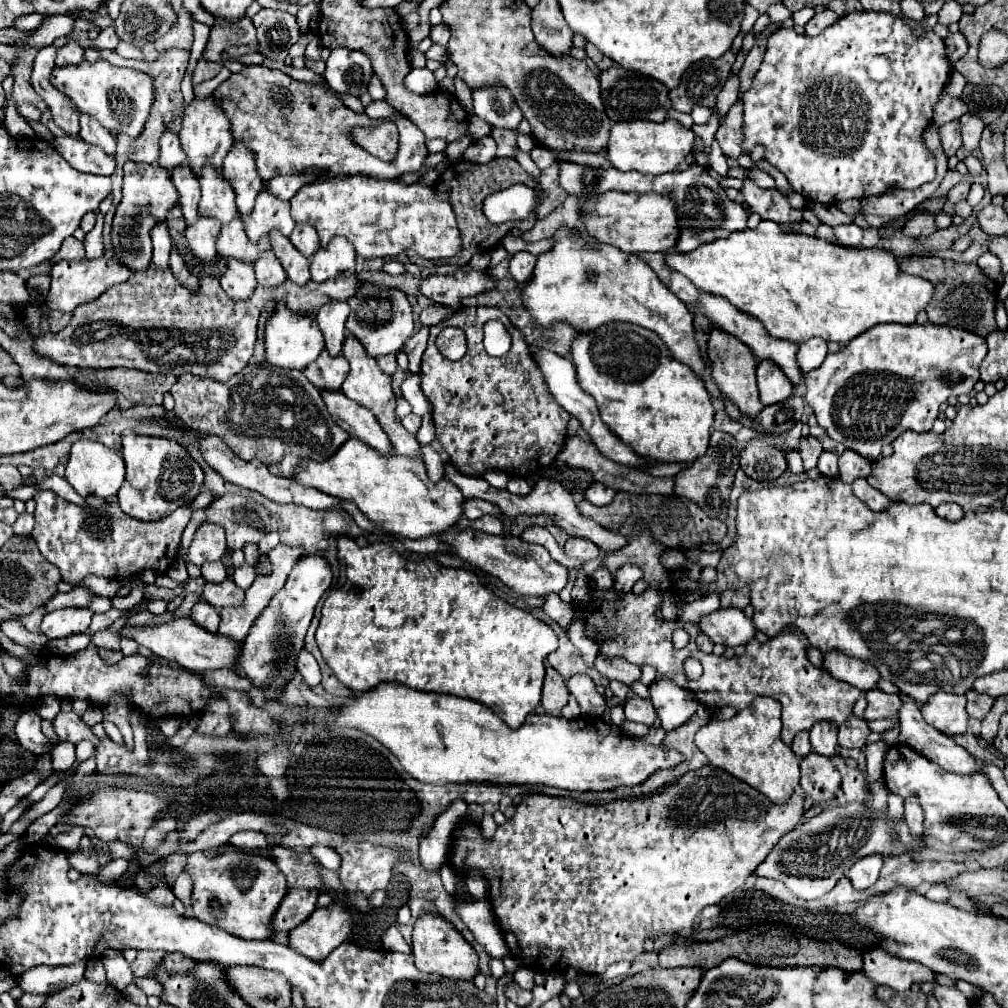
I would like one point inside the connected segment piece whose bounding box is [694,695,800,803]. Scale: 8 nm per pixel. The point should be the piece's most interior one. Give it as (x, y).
(748, 746)

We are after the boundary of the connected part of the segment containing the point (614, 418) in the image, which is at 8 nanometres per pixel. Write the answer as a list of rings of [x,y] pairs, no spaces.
[[[608,323],[590,335],[576,335],[572,343],[580,387],[598,403],[602,421],[642,459],[660,463],[694,463],[708,449],[714,407],[704,381],[684,363],[676,361],[662,339],[648,329],[630,323]]]

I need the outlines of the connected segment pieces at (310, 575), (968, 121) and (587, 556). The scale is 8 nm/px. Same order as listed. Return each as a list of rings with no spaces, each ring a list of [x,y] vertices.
[[[306,555],[298,559],[298,563],[288,575],[284,589],[272,597],[270,605],[250,627],[242,645],[236,671],[252,679],[254,685],[270,689],[268,691],[270,699],[280,695],[282,687],[294,673],[296,657],[298,657],[298,651],[304,647],[304,635],[312,621],[316,603],[320,601],[322,593],[330,587],[330,583],[332,583],[332,571],[328,563],[322,559],[322,555]]]
[[[962,115],[960,117],[960,135],[962,135],[962,145],[968,151],[978,149],[978,141],[980,141],[980,133],[984,129],[984,123],[974,117],[974,115]]]
[[[570,537],[566,541],[564,553],[568,557],[580,559],[580,561],[590,561],[590,559],[600,557],[600,551],[598,551],[598,547],[594,547],[594,543],[590,543],[588,539],[578,539],[578,537]]]

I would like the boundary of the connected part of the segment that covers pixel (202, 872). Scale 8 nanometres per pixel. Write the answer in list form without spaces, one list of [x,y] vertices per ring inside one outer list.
[[[224,845],[214,857],[208,857],[204,851],[190,853],[184,871],[194,883],[190,905],[196,919],[242,939],[266,939],[270,935],[270,917],[288,891],[286,879],[274,859],[256,851]]]

